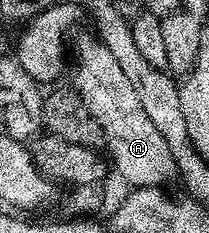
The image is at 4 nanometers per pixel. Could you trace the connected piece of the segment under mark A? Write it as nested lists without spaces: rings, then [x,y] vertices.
[[[96,36],[78,39],[77,70],[73,73],[71,85],[83,99],[87,111],[95,115],[99,127],[103,127],[112,168],[113,165],[117,168],[126,186],[138,189],[165,187],[169,180],[177,177],[177,164],[171,155],[171,147],[167,147],[167,139],[159,135],[155,123],[151,123],[151,115],[143,111],[139,95],[127,80],[127,74],[120,69],[115,55],[111,55],[111,51],[107,51],[107,47]]]

